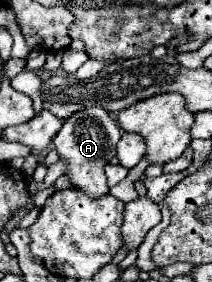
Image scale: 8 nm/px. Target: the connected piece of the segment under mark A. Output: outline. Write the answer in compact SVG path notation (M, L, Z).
M97 108L95 116L85 112L85 110L79 110L63 122L63 128L53 138L53 144L59 152L59 156L63 160L67 160L67 164L69 164L67 174L71 176L71 182L75 188L87 192L89 196L101 196L101 194L109 192L103 166L115 158L119 136L121 136L119 124L103 108Z

